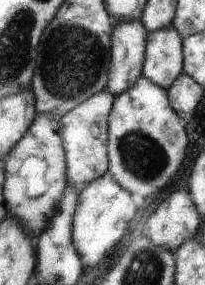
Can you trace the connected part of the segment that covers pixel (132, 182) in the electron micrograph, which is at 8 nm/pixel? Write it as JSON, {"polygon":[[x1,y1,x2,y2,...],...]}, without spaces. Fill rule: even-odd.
{"polygon":[[141,75,137,82,114,98,115,114,111,114,111,176,129,194,149,201,151,196,173,178,179,170,187,136,179,122,179,115,169,106,167,90]]}

